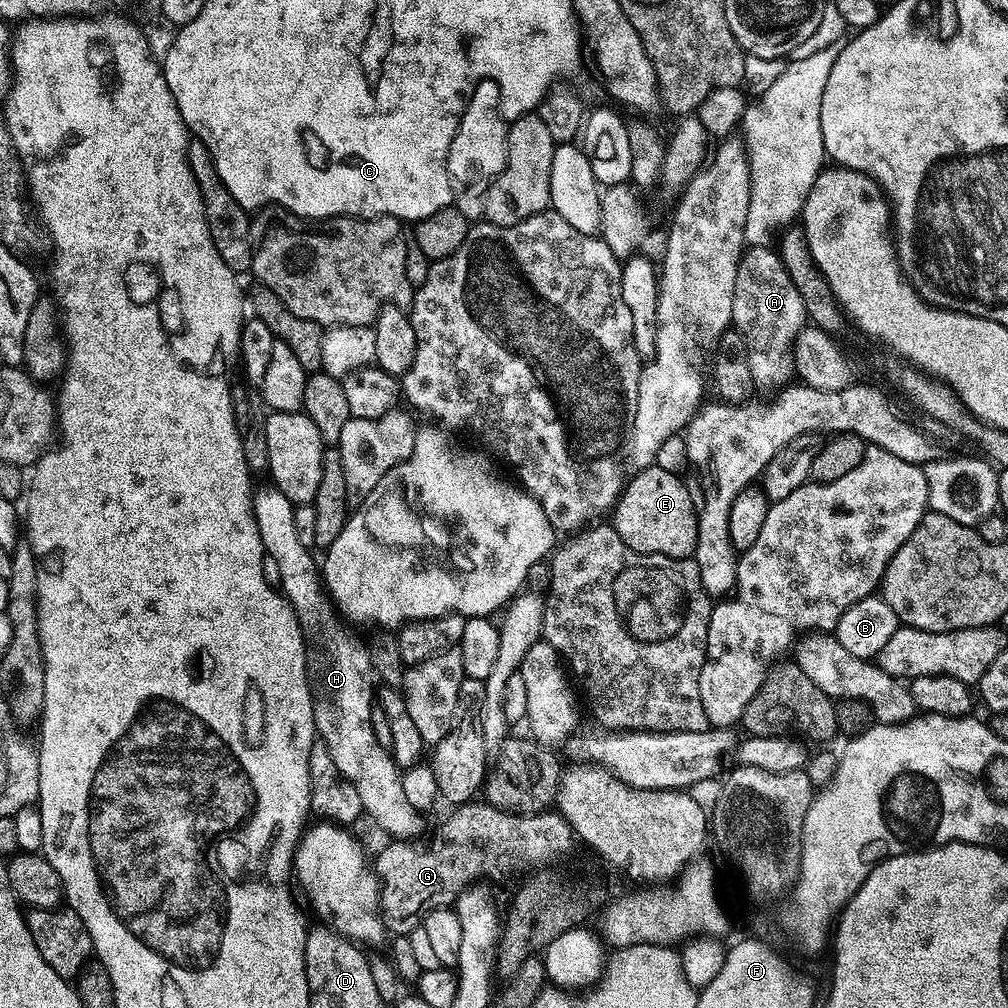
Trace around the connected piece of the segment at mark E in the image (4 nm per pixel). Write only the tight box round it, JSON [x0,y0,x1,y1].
[610,462,698,560]

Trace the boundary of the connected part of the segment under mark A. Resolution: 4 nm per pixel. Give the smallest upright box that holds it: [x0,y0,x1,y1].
[732,247,808,393]

